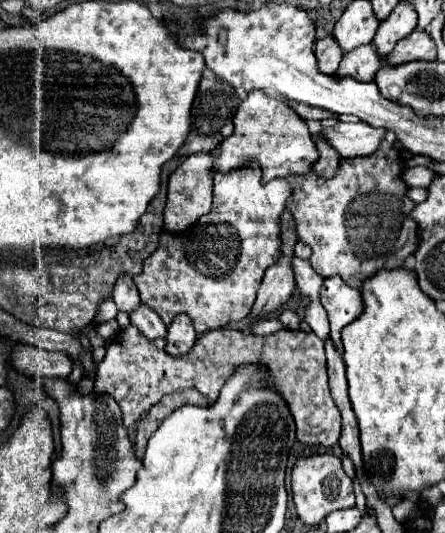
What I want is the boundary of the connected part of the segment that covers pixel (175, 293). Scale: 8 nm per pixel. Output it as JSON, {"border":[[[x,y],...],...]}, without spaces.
{"border":[[[246,164],[228,174],[214,174],[214,204],[212,212],[202,216],[194,226],[190,226],[184,234],[160,234],[158,248],[144,260],[142,272],[134,276],[138,286],[138,294],[144,304],[152,306],[156,314],[168,326],[174,316],[188,314],[194,322],[194,330],[198,334],[222,328],[230,322],[240,322],[248,316],[256,290],[264,278],[268,266],[278,262],[280,258],[280,216],[286,210],[286,202],[292,194],[288,180],[274,180],[270,184],[260,182],[260,168],[256,164]]]}

